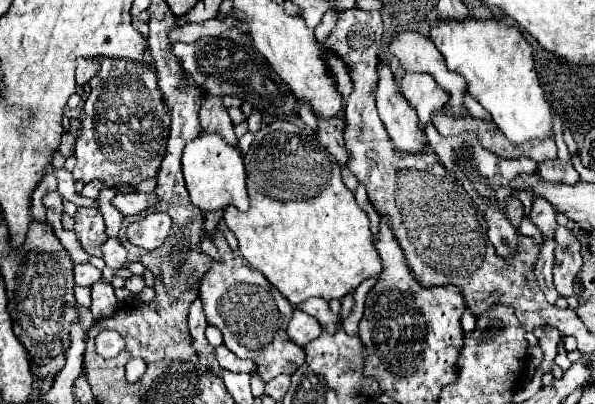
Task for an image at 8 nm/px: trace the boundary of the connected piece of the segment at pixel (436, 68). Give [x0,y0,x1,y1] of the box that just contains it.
[390,31,466,113]

